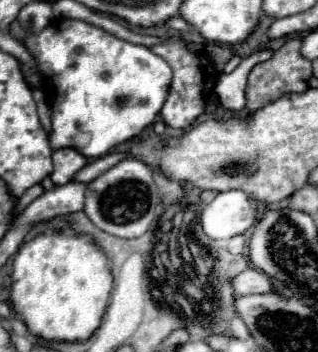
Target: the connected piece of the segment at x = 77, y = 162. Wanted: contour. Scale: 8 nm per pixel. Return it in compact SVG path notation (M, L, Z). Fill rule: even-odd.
M59 149L59 151L53 153L51 181L55 185L65 185L85 165L87 165L87 159L79 151L75 151L75 149Z

